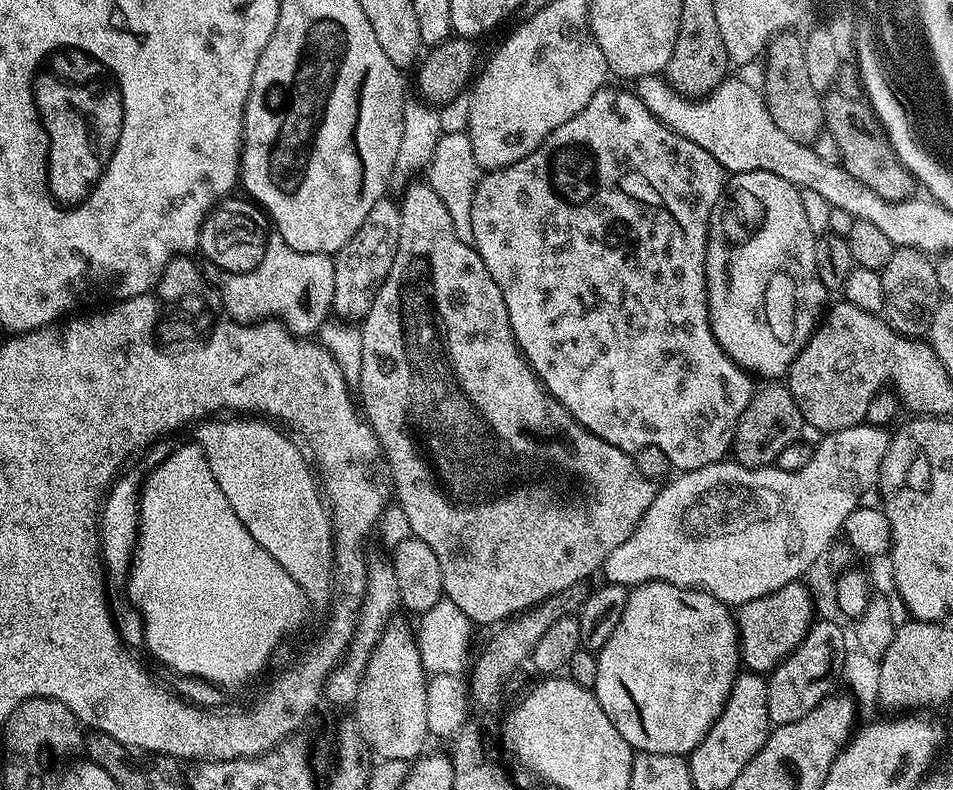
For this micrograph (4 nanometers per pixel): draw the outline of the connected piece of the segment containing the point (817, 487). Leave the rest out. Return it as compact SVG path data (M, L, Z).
M866 423L829 432L820 438L820 444L817 443L813 447L810 460L800 469L782 469L775 466L750 468L742 466L735 460L723 460L710 466L700 467L698 470L679 473L678 478L670 484L665 483L657 491L654 502L650 502L650 506L644 517L638 522L634 534L630 534L630 538L626 538L626 542L622 542L622 546L618 546L618 550L614 550L604 559L603 579L609 584L627 584L629 586L646 584L649 580L661 580L662 582L676 584L680 588L697 588L699 592L710 594L729 606L745 604L754 598L762 598L766 594L777 592L782 586L797 583L801 578L807 577L812 564L824 556L823 552L831 546L832 539L836 535L837 537L841 535L841 528L846 522L847 516L855 508L861 506L862 499L860 498L869 490L871 485L873 487L877 483L882 458L885 457L886 450L889 449L891 433L889 427L876 427Z

